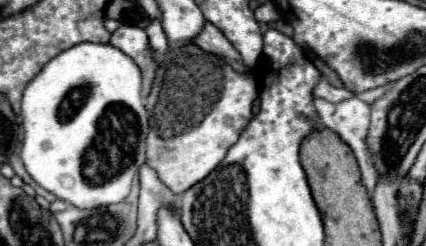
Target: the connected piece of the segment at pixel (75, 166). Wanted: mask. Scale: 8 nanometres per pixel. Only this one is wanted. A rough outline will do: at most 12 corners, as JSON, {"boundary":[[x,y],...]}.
{"boundary":[[113,45],[23,93],[27,173],[79,209],[145,163],[141,71]]}

